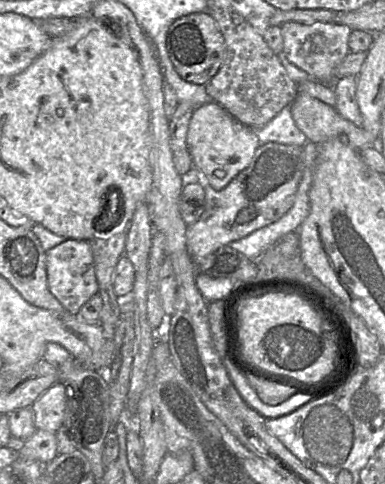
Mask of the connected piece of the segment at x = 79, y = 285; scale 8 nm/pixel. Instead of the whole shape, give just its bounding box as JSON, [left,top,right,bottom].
[46,239,99,315]

